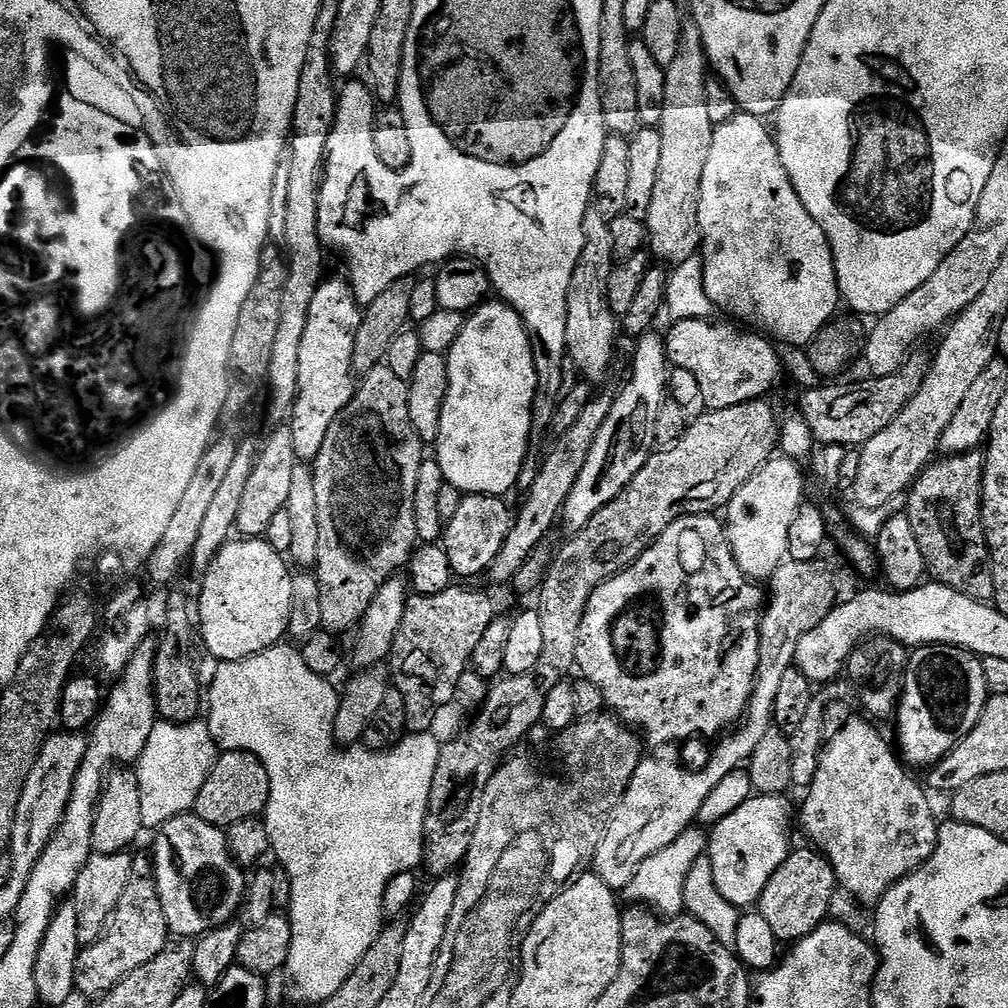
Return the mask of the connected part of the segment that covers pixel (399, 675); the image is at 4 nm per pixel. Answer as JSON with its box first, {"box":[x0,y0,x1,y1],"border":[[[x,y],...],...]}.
{"box":[390,586,496,732],"border":[[[453,586],[442,594],[409,595],[398,638],[390,657],[390,680],[406,701],[408,732],[432,732],[440,711],[456,696],[456,687],[469,671],[478,642],[493,631],[496,604],[488,592]]]}

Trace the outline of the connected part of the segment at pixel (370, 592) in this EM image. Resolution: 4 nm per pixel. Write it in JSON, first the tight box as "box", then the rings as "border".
{"box":[312,366,426,634],"border":[[[381,366],[370,370],[368,375],[363,377],[362,383],[357,387],[352,396],[352,401],[334,418],[334,426],[330,426],[326,434],[326,442],[322,442],[322,450],[318,458],[314,461],[312,473],[314,474],[314,490],[318,494],[318,558],[314,575],[316,581],[320,583],[322,590],[322,629],[333,634],[348,634],[359,625],[360,620],[366,614],[366,606],[378,594],[380,587],[393,579],[399,570],[407,569],[408,562],[412,558],[413,552],[418,547],[416,538],[416,527],[414,526],[414,490],[418,486],[418,470],[426,458],[426,446],[418,438],[414,426],[410,426],[410,402],[408,401],[408,381],[398,378],[394,370],[387,366]]]}

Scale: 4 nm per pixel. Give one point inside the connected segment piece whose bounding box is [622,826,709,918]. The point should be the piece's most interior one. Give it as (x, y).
(659, 885)

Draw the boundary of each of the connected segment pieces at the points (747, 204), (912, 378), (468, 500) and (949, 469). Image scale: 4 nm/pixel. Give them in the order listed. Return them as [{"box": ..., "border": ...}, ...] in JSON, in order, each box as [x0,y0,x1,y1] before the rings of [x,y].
[{"box":[698,110,842,348],"border":[[[740,110],[730,122],[715,125],[712,133],[710,158],[706,158],[706,170],[702,170],[698,198],[706,294],[720,312],[729,312],[733,321],[769,338],[782,340],[785,345],[804,348],[832,323],[842,297],[828,236],[822,226],[810,218],[806,206],[802,206],[780,161],[773,133],[769,125],[767,128],[764,124],[767,123],[761,117]]]},{"box":[799,355,932,446],"border":[[[909,355],[893,376],[867,378],[861,384],[852,384],[849,388],[835,388],[835,383],[828,382],[825,388],[812,386],[800,396],[799,411],[803,412],[806,422],[812,431],[812,437],[820,446],[862,446],[874,438],[874,434],[882,434],[902,410],[922,390],[922,382],[926,382],[926,374],[932,368],[928,356]]]},{"box":[442,494,514,577],"border":[[[464,494],[461,495],[458,511],[454,518],[450,518],[444,525],[442,547],[446,550],[446,558],[450,558],[453,577],[480,576],[491,569],[492,563],[498,558],[498,550],[506,542],[510,530],[514,527],[514,512],[508,509],[509,501],[503,496],[487,496],[486,494]]]},{"box":[906,451,996,602],"border":[[[983,451],[959,452],[957,456],[937,459],[912,481],[912,487],[906,493],[906,514],[910,518],[910,526],[914,526],[918,546],[922,546],[927,575],[935,583],[950,586],[970,598],[992,602],[996,599],[996,591],[988,539],[984,533],[983,477]]]}]

